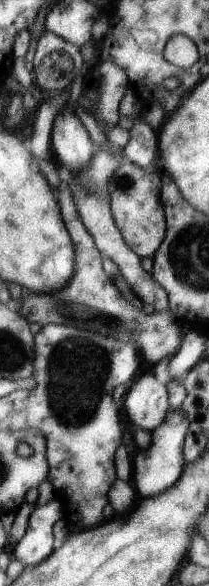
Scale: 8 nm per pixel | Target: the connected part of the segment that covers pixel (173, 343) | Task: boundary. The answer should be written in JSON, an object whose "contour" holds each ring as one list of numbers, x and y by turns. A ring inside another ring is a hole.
{"contour":[[59,165,58,175,61,179,56,195,63,211,68,229,75,241,75,277,61,290,51,294,32,294,24,291,21,295,21,306,18,311,30,322,40,326,50,324,64,324,64,311,66,311,66,325,77,327,83,330,100,332,105,336,114,336,123,342,136,342,144,357,146,365,151,367,162,361,164,357,176,355,180,346,183,346,183,336,180,334,182,322,170,311,153,312,146,315,144,311,136,309,128,299,124,300,122,293,114,282,108,278,102,263,102,252,97,246,95,237,87,228,81,218,75,197,69,186,72,179,70,171],[50,311,50,317,48,317]]}

